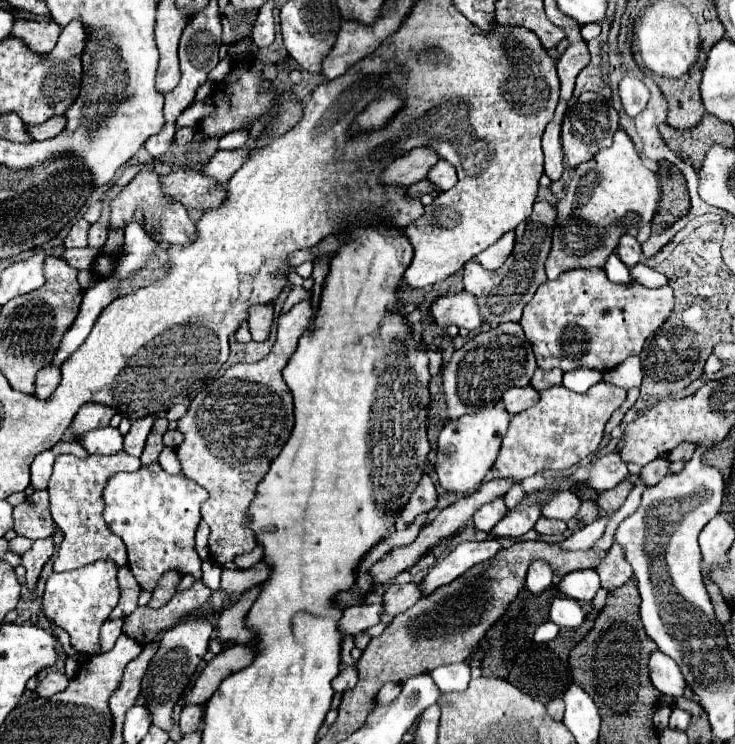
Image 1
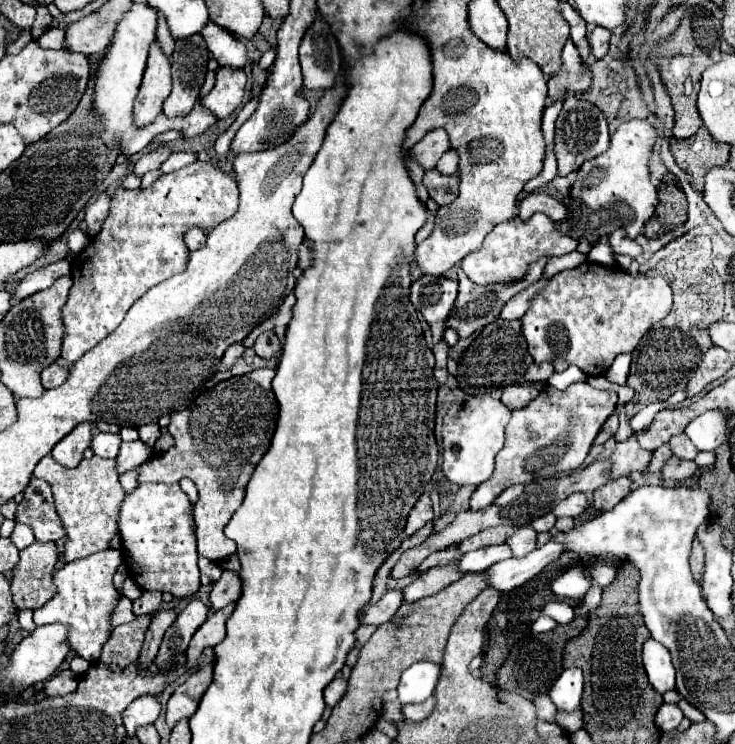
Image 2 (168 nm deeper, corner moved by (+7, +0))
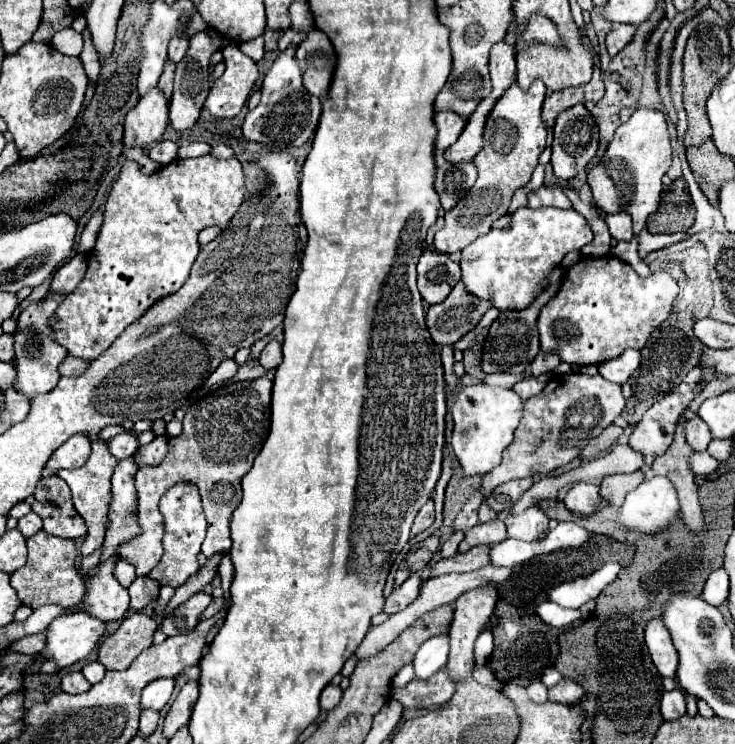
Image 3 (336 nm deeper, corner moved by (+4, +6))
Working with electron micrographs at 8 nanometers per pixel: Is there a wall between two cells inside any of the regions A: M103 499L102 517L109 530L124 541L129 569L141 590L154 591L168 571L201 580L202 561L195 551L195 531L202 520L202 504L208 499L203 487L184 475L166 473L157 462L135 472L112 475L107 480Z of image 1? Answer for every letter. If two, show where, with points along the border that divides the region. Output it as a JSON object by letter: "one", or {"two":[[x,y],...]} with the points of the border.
{"A":"one"}

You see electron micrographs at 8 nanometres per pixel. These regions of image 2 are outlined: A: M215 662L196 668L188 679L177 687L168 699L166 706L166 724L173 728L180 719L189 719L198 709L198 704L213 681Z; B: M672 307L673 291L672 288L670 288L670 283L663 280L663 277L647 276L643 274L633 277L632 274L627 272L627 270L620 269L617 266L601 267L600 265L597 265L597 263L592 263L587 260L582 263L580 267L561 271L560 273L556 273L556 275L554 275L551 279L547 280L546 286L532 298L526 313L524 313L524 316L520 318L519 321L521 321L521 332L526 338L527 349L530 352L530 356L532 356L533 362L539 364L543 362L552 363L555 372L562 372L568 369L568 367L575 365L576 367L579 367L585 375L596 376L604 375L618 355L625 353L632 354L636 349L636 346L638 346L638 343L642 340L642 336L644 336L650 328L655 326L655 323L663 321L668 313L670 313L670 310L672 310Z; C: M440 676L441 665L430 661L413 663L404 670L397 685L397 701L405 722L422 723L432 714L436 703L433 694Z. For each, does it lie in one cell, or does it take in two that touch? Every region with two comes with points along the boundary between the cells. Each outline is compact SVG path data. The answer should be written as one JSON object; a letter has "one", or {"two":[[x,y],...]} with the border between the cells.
{"A":"one","B":"one","C":{"two":[[432,696],[430,695],[421,702],[404,705],[401,708]]}}

